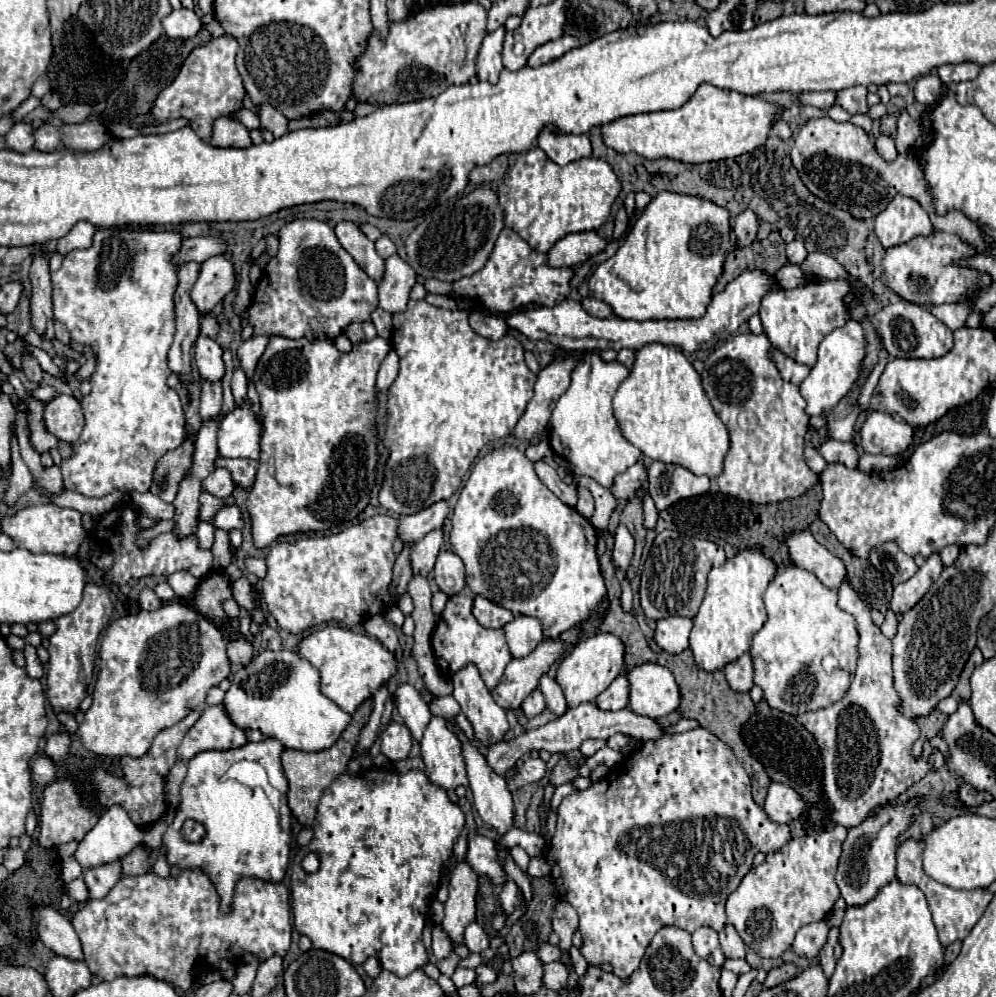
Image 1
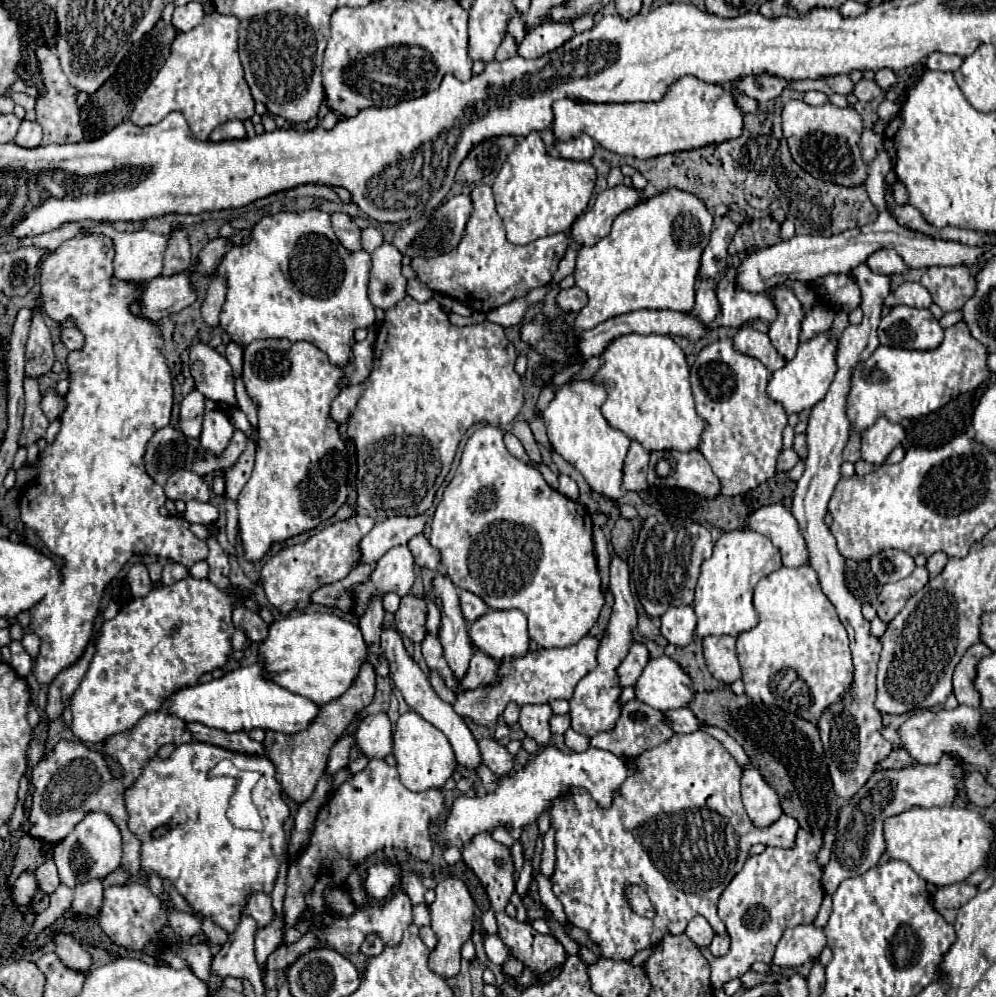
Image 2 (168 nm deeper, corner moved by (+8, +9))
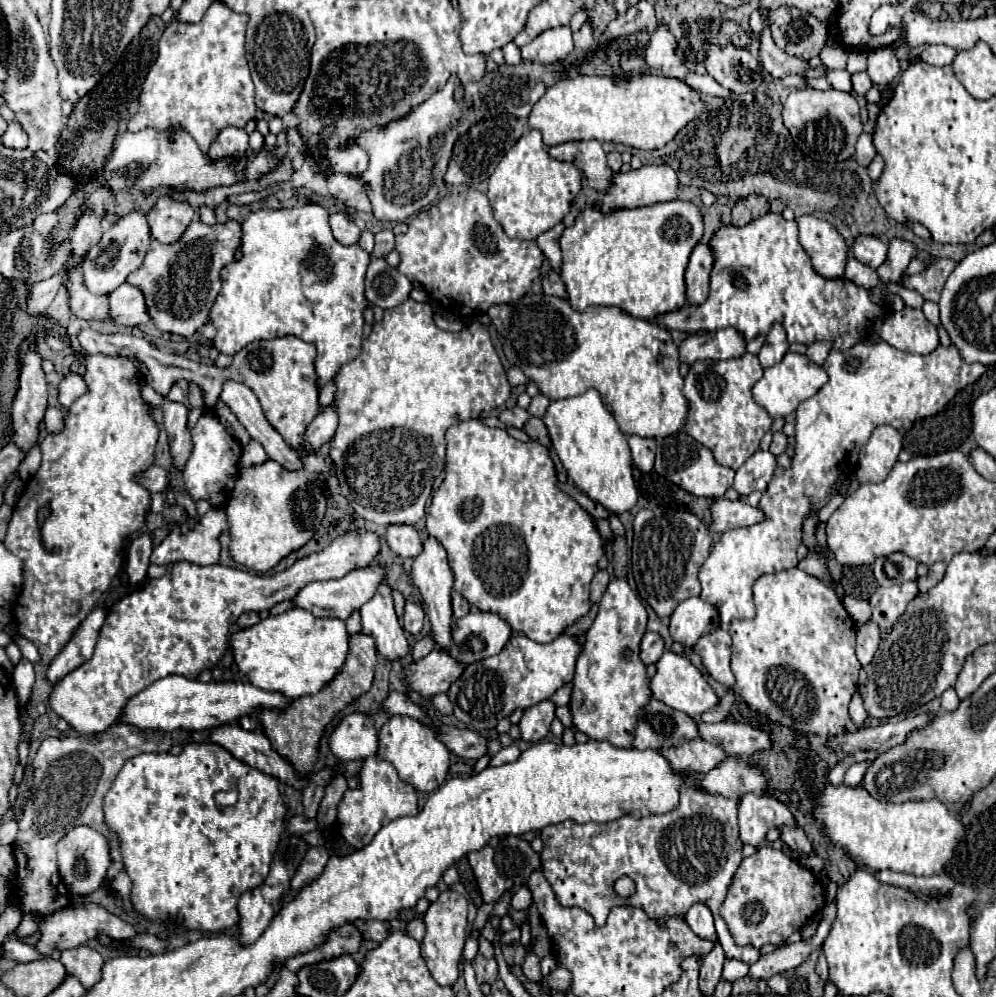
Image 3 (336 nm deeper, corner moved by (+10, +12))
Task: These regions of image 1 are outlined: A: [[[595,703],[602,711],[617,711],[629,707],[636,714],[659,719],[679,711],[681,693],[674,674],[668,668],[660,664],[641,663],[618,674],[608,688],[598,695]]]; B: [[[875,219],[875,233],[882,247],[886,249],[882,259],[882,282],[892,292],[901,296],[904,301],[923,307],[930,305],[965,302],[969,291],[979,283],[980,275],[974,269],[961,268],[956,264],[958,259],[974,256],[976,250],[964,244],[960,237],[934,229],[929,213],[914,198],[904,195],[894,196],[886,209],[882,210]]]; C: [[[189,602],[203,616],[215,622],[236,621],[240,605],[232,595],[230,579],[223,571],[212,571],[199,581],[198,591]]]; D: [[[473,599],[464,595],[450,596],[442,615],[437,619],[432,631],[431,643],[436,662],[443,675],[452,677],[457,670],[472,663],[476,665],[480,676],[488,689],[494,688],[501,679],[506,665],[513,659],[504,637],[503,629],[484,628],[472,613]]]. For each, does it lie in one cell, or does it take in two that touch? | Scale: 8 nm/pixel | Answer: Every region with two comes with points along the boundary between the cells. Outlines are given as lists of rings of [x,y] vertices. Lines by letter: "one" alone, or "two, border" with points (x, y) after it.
A: two, border (626, 671), (626, 678), (629, 682), (629, 706)
B: two, border (935, 229), (930, 235), (918, 235), (903, 243), (891, 245), (886, 249)
C: two, border (233, 597), (228, 597), (221, 603), (221, 607), (228, 619)
D: one

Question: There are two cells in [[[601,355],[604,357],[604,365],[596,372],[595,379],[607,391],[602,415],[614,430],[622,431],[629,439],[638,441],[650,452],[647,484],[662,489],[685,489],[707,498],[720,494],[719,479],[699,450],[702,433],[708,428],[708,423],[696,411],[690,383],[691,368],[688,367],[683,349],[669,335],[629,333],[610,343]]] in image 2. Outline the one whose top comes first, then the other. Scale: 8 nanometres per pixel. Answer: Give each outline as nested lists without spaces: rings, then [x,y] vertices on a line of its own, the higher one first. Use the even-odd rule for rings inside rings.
[[[622,335],[604,353],[604,365],[595,374],[595,379],[606,387],[607,398],[602,415],[614,430],[622,431],[633,441],[638,441],[646,451],[673,450],[688,453],[699,450],[702,433],[708,428],[706,419],[696,411],[695,399],[690,383],[690,367],[685,353],[669,335]]]
[[[662,450],[650,452],[647,468],[647,484],[652,487],[679,488],[689,490],[707,498],[720,494],[719,479],[714,475],[700,450],[682,453],[681,451]]]

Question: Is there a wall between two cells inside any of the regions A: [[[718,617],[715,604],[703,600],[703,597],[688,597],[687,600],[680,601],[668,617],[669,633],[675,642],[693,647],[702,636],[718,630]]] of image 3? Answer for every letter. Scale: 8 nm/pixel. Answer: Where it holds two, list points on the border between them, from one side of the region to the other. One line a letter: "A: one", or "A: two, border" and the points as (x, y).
A: one

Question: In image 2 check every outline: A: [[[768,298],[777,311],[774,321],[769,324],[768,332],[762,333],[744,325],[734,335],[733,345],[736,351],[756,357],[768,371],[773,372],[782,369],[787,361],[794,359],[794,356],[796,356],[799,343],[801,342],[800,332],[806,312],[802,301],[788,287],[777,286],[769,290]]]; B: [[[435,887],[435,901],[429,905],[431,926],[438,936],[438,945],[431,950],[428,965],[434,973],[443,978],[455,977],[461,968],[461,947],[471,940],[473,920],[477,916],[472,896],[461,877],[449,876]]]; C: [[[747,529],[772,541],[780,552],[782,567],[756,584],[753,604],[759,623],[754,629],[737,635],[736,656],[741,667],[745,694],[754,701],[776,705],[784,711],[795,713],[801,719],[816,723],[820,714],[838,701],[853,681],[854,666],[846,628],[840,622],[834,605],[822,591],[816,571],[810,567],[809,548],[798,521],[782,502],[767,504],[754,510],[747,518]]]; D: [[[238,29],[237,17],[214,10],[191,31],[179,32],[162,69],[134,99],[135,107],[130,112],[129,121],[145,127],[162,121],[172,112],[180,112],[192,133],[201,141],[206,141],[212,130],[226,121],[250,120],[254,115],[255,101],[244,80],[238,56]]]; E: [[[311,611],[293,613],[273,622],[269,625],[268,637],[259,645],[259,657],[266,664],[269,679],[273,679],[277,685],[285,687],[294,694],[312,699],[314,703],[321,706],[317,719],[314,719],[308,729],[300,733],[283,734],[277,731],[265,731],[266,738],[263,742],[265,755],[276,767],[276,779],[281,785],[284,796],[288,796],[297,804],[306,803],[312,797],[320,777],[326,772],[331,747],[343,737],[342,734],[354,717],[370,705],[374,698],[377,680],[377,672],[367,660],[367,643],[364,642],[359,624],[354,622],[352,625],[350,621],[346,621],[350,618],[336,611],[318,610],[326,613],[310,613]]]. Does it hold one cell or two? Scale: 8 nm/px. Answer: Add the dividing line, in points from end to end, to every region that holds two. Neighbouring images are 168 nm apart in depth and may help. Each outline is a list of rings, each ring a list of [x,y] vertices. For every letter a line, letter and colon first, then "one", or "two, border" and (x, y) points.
A: two, border (767, 333), (772, 346), (786, 362)
B: one
C: two, border (809, 564), (796, 567), (782, 566)
D: one
E: two, border (367, 660), (359, 667), (350, 686), (337, 698), (321, 706)

